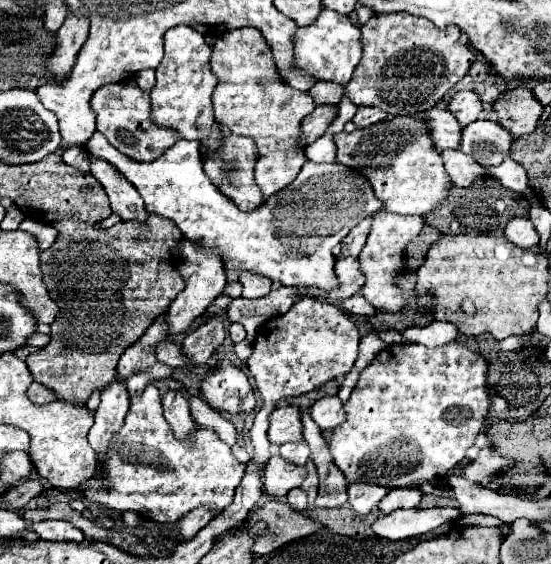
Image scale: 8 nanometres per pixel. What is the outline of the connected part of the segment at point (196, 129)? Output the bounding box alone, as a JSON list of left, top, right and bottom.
[150,26,220,152]

